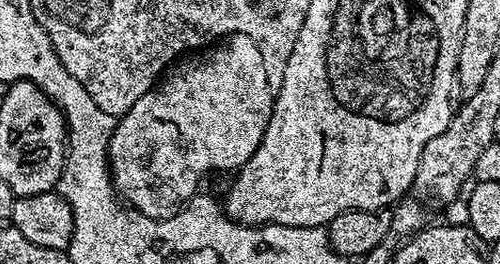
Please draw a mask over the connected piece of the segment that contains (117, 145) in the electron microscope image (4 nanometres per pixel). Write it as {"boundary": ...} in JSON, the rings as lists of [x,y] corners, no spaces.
{"boundary":[[[227,34],[215,42],[215,46],[210,44],[179,57],[161,81],[117,119],[108,151],[110,177],[117,197],[139,214],[159,220],[172,217],[199,193],[198,185],[205,174],[213,170],[234,172],[245,164],[268,128],[276,94],[264,76],[264,56],[260,56],[256,40],[243,34]]]}

